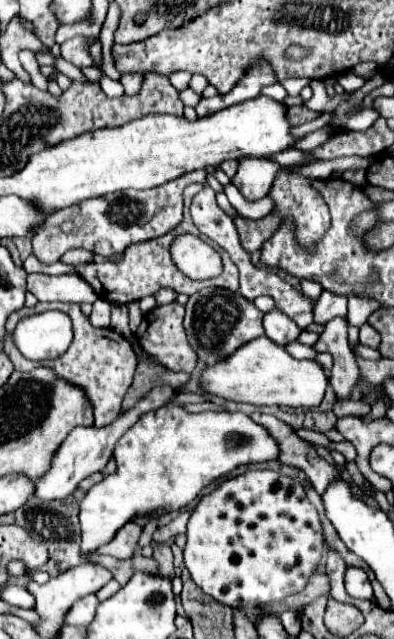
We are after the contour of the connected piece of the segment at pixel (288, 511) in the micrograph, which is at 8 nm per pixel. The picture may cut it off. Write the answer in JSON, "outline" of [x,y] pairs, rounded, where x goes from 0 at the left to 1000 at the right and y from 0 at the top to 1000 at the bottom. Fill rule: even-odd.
{"outline":[[[635,734],[624,737],[619,743],[604,743],[604,746],[589,746],[589,750],[574,750],[569,756],[558,756],[533,775],[523,775],[518,781],[508,781],[508,787],[497,790],[482,815],[477,815],[477,831],[472,831],[472,840],[477,840],[477,850],[467,856],[467,881],[472,881],[472,890],[482,894],[492,912],[528,931],[538,931],[543,937],[553,937],[558,944],[574,944],[579,950],[589,953],[650,953],[650,950],[670,950],[680,947],[685,941],[711,941],[731,931],[746,931],[756,925],[766,925],[787,906],[787,900],[802,894],[807,881],[812,881],[812,872],[822,865],[822,834],[817,834],[817,822],[812,822],[812,812],[807,812],[807,803],[802,797],[792,793],[792,787],[777,781],[777,768],[766,759],[746,756],[736,746],[721,746],[701,737],[660,737],[660,734]]]}

